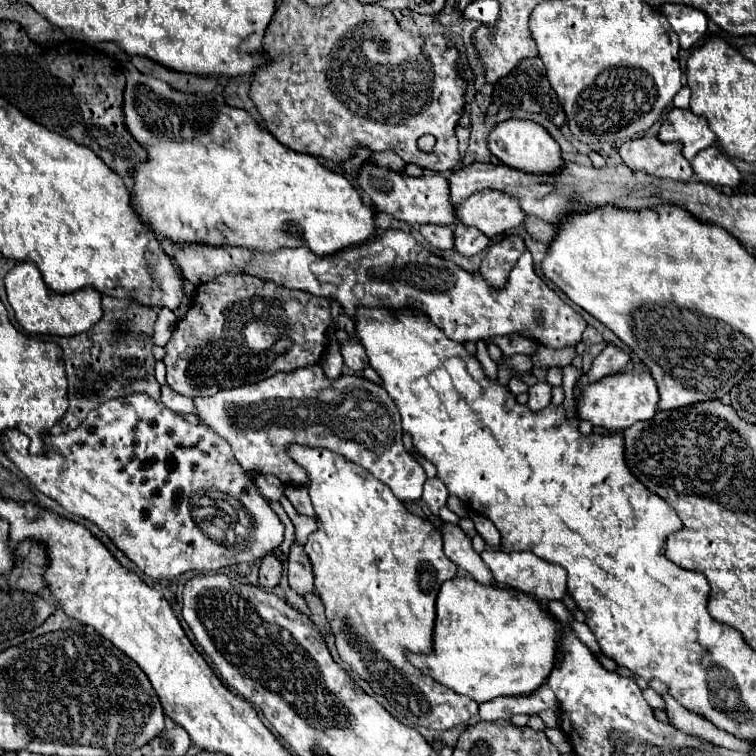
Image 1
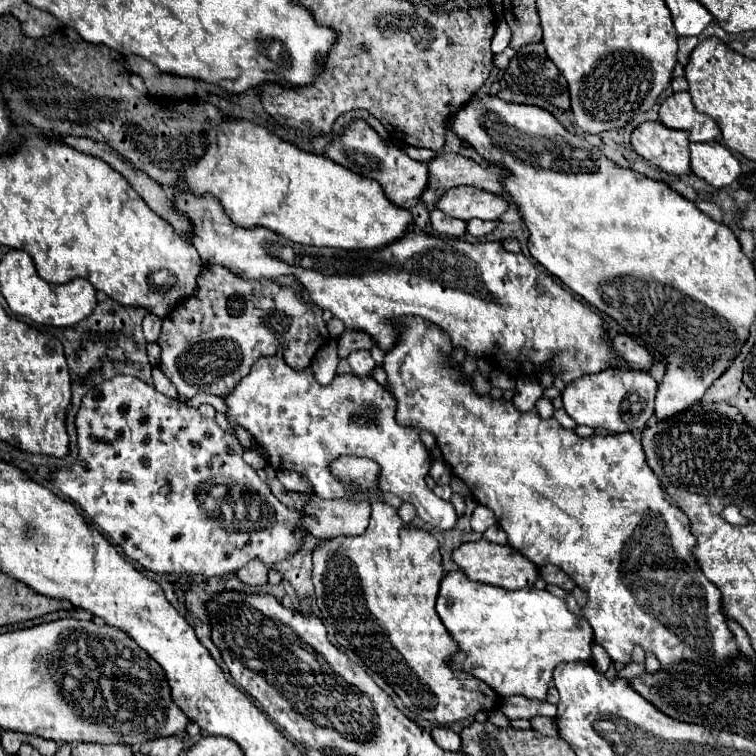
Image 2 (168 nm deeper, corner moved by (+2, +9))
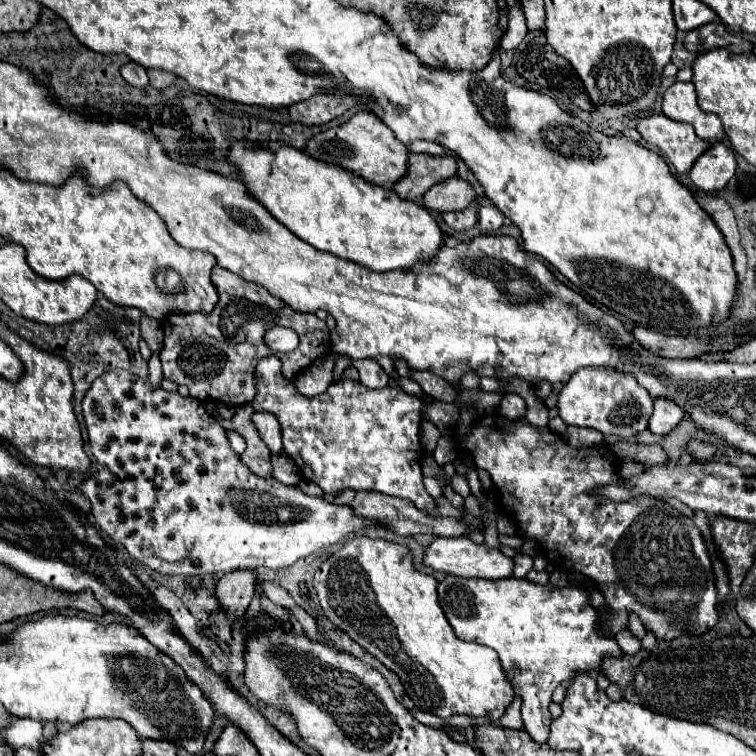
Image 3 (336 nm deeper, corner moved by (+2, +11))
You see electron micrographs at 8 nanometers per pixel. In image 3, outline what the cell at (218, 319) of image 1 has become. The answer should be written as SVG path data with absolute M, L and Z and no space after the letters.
M221 266L213 268L211 278L219 290L219 302L211 314L171 314L163 322L165 342L159 354L163 374L171 382L187 386L193 398L235 406L251 402L257 384L257 362L275 354L263 342L263 334L273 326L287 326L299 334L299 346L293 352L279 356L283 362L281 374L289 380L301 368L331 352L331 338L325 320L319 320L315 314L295 312L265 288L249 284Z

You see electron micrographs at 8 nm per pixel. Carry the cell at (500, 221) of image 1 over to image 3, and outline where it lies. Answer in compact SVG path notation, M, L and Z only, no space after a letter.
M457 176L431 186L423 196L425 208L435 210L439 214L451 212L451 210L461 210L461 208L469 206L473 200L477 200L473 188Z

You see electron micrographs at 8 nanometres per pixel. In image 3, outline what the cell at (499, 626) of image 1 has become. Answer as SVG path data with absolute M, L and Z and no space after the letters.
M447 576L443 582L439 582L439 604L453 626L453 632L461 640L477 642L483 646L493 648L499 654L501 666L505 674L509 676L509 682L515 688L515 694L523 698L523 724L529 736L543 744L549 738L549 726L551 726L551 694L553 690L563 682L571 680L577 672L597 672L601 664L601 656L617 656L621 648L617 646L613 636L607 636L601 632L599 612L589 604L589 594L583 586L565 586L557 588L553 584L541 586L533 584L529 580L519 578L501 578L501 580L465 580L457 576Z

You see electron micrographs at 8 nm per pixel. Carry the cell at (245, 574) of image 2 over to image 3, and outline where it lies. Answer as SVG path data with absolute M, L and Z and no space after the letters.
M235 570L235 572L227 572L217 582L217 588L215 588L217 602L225 610L231 622L239 620L249 608L249 602L255 594L255 578L257 576L253 572Z

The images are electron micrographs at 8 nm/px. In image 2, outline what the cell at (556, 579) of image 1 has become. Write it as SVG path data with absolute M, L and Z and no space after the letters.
M485 538L477 540L477 542L465 542L463 546L459 546L453 552L453 560L461 566L461 570L471 580L501 586L507 590L519 590L525 586L533 586L541 578L539 568L529 558L525 558L521 552L513 550L509 544L495 544L495 542L489 542Z

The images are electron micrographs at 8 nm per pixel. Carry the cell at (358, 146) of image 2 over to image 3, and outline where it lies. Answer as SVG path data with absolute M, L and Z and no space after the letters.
M359 110L343 126L329 128L329 130L315 134L305 144L303 152L319 162L341 166L341 168L365 178L367 182L379 184L383 188L389 188L389 184L395 184L397 180L401 180L401 176L405 176L405 160L407 160L405 144L397 142L393 132L389 132L389 128L385 124L381 124L381 120L377 120L377 116L367 114L363 110Z

